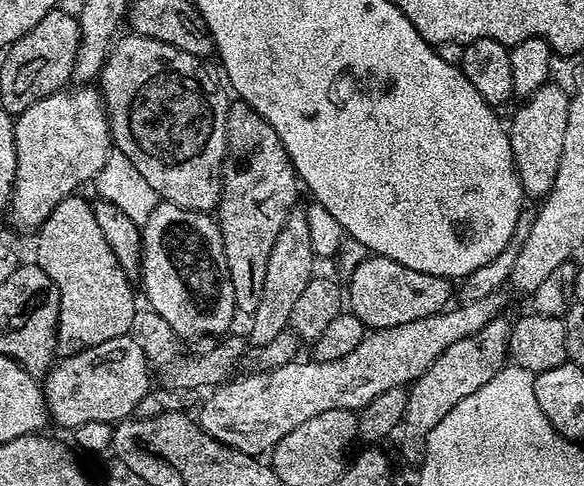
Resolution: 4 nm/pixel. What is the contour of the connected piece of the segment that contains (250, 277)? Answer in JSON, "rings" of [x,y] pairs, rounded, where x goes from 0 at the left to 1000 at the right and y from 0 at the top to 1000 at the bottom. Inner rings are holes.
{"rings":[[[394,212],[385,261],[385,335],[378,350],[378,414],[368,430],[372,471],[382,490],[382,523],[396,564],[408,644],[432,646],[443,626],[457,535],[471,490],[503,430],[512,372],[478,276],[435,222]]]}

